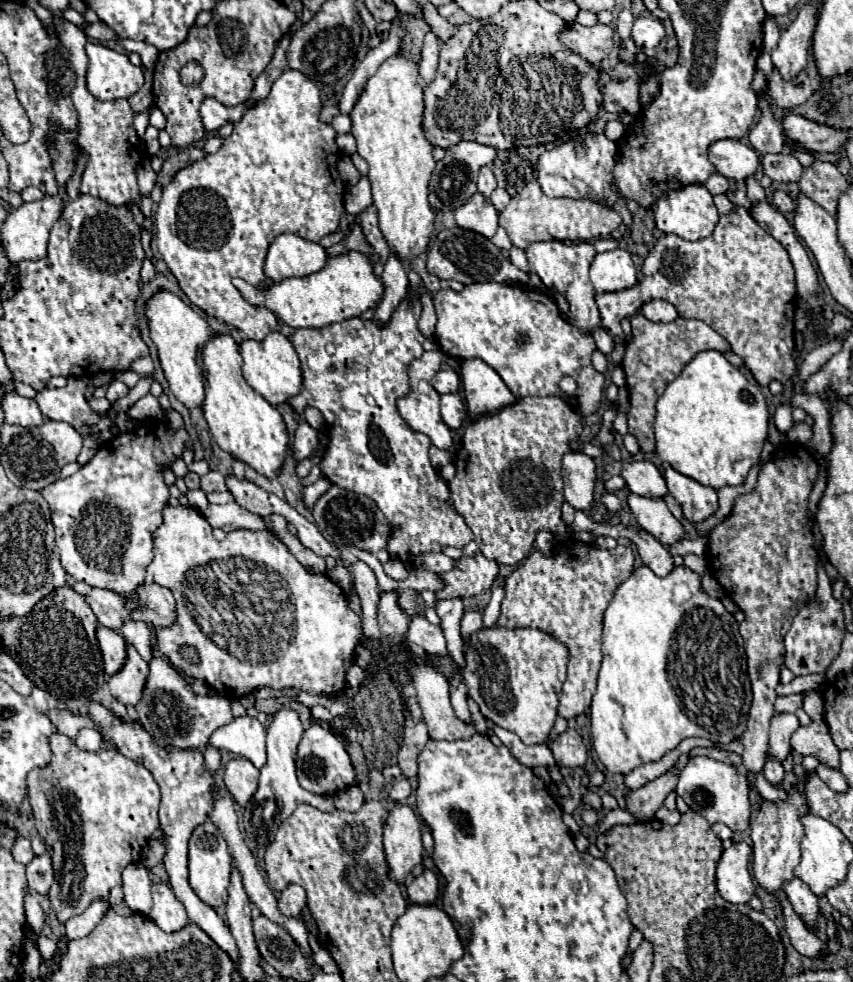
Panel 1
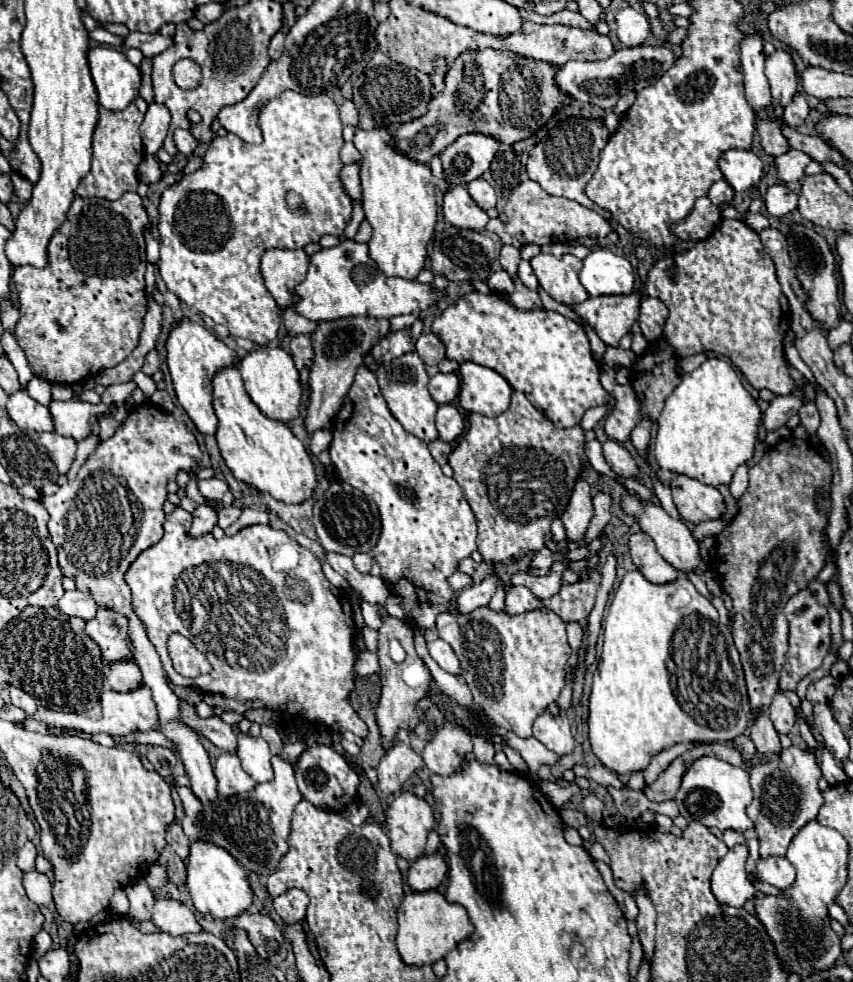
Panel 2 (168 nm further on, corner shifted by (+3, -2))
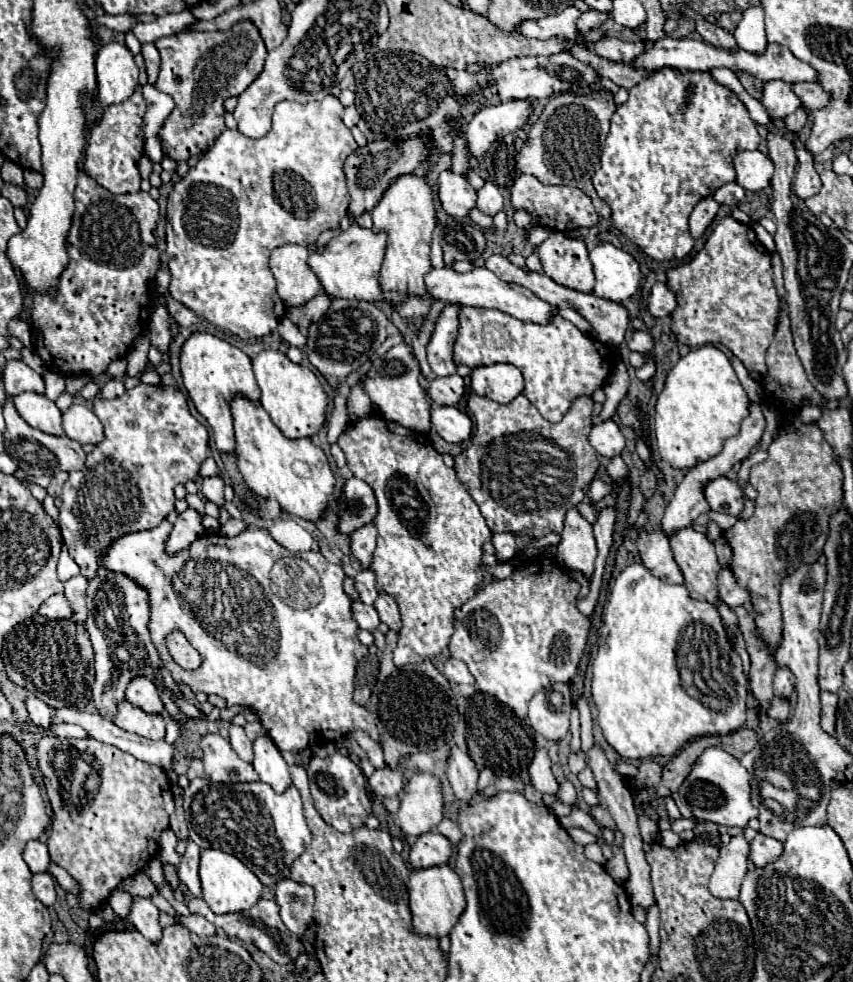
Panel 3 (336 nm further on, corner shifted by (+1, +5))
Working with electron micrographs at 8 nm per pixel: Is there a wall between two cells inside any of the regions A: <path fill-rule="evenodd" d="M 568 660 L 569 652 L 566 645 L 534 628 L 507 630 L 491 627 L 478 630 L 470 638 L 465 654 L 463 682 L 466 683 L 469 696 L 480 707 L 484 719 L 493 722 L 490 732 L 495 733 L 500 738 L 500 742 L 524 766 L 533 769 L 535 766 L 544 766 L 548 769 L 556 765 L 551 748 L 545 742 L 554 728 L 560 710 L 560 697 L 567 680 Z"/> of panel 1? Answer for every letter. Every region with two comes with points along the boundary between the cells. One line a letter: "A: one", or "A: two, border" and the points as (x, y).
A: two, border (493, 725), (508, 729), (527, 744), (544, 743)

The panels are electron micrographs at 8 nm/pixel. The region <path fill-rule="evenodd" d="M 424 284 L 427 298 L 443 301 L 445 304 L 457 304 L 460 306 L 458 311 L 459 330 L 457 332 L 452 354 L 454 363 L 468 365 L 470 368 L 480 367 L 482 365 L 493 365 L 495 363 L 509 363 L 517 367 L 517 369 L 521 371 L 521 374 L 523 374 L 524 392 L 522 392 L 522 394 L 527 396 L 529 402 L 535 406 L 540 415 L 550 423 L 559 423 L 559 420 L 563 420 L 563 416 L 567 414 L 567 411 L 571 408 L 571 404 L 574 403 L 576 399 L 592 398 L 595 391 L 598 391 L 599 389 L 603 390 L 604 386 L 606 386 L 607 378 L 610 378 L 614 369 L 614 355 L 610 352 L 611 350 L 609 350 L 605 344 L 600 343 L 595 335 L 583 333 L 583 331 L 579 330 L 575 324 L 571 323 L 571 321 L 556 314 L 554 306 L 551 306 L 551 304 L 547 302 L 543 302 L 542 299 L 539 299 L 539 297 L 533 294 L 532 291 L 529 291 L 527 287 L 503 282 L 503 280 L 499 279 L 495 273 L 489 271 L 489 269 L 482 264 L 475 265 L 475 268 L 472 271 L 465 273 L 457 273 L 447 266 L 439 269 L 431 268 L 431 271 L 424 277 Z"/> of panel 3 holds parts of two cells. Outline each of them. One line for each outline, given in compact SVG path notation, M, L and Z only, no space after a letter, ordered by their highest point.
M482 264L475 265L472 271L465 273L457 273L447 266L439 269L431 268L431 271L424 277L424 284L427 298L443 301L445 304L494 308L517 319L539 324L547 323L551 316L556 315L554 306L543 302L542 299L539 299L532 291L529 291L527 287L503 282L495 273L489 271L489 269Z
M460 306L458 311L458 323L459 323L459 330L457 332L456 341L453 346L453 361L456 364L464 364L468 365L470 368L480 367L482 365L493 365L495 363L509 363L523 374L524 380L524 392L523 395L527 396L529 402L532 403L533 406L539 411L540 415L547 419L550 423L559 423L559 420L563 420L563 416L567 414L567 411L571 408L571 404L579 398L592 398L595 391L599 389L604 389L606 386L607 378L610 378L611 373L614 369L613 358L614 355L608 347L600 343L597 340L595 335L583 333L583 331L579 330L578 327L571 323L571 321L560 317L559 314L555 316L551 316L547 323L539 324L539 323L532 323L530 321L523 321L521 319L517 319L516 317L512 317L511 315L504 313L503 311L498 311L494 308L479 308L479 307L469 307L469 306Z

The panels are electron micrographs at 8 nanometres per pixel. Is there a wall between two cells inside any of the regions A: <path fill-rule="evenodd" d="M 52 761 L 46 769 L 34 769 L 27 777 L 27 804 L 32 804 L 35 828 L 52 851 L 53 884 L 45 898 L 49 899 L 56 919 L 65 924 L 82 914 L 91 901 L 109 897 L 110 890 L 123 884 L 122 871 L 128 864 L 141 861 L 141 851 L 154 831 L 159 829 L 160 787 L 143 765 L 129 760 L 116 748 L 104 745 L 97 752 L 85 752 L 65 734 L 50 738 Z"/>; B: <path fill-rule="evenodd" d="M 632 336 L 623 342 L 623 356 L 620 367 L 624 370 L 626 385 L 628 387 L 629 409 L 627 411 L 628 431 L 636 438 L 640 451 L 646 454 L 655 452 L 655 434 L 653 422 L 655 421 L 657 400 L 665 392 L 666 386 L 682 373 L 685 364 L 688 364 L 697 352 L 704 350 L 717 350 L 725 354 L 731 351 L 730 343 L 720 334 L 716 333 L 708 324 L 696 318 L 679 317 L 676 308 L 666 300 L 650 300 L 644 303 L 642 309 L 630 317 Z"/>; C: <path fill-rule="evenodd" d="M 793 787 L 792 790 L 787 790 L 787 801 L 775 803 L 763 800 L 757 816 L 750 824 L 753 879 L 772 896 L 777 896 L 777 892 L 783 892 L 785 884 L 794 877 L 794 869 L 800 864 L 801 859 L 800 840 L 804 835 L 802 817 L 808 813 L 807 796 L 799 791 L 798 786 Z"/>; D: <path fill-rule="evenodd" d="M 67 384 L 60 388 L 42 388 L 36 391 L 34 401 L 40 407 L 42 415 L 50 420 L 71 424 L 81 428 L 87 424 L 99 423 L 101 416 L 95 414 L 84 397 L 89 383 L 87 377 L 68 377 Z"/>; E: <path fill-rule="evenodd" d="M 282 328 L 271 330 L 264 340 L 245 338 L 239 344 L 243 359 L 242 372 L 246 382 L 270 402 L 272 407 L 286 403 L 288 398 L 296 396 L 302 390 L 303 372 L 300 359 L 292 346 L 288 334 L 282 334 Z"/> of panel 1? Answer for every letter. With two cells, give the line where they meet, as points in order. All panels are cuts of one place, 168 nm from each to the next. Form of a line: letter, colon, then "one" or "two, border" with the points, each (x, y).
A: one
B: two, border (638, 311), (650, 320), (657, 322), (672, 321), (679, 317)
C: one
D: one
E: one

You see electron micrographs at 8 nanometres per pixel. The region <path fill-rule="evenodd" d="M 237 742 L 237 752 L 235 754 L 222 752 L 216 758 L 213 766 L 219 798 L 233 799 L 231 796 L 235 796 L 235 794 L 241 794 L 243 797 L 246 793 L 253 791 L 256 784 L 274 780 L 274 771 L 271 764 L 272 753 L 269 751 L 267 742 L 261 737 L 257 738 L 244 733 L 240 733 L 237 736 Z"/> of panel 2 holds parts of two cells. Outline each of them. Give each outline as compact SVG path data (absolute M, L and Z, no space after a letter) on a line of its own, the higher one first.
M240 733L237 736L237 756L243 770L255 780L256 784L272 782L274 771L271 764L272 753L263 738Z
M222 752L213 766L213 773L217 781L217 793L219 798L233 799L231 796L253 791L256 782L243 770L237 754Z

